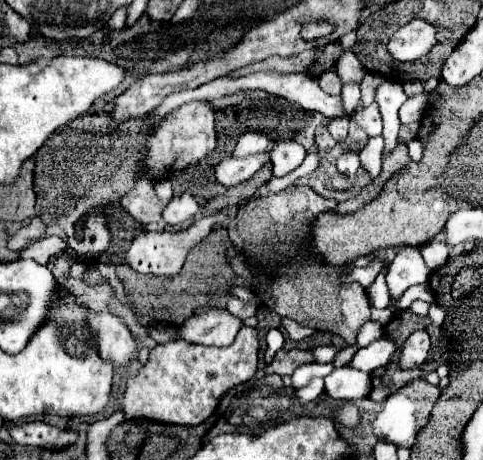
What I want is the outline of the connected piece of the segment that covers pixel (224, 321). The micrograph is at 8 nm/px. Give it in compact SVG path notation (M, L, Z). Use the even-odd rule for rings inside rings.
M211 309L207 313L191 315L191 319L177 327L177 337L187 343L223 347L233 343L241 323L241 319L235 319L225 309Z

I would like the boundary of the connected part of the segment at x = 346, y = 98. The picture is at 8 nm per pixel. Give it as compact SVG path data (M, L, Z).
M345 85L343 89L341 89L341 103L343 103L343 113L347 115L347 113L351 113L351 111L355 111L355 107L357 107L357 103L359 103L359 85Z

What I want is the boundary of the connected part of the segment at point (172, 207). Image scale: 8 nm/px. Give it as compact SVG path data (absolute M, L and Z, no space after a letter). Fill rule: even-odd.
M183 193L169 201L169 205L163 211L163 221L167 225L179 225L183 221L191 221L197 215L197 211L199 211L197 201L189 193Z

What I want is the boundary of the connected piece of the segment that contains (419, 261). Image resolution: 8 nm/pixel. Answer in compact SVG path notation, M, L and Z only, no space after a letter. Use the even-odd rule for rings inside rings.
M405 245L395 255L395 259L387 265L385 281L389 287L389 295L401 297L403 291L409 289L411 285L425 283L429 279L429 275L431 275L431 271L421 257L421 249Z

